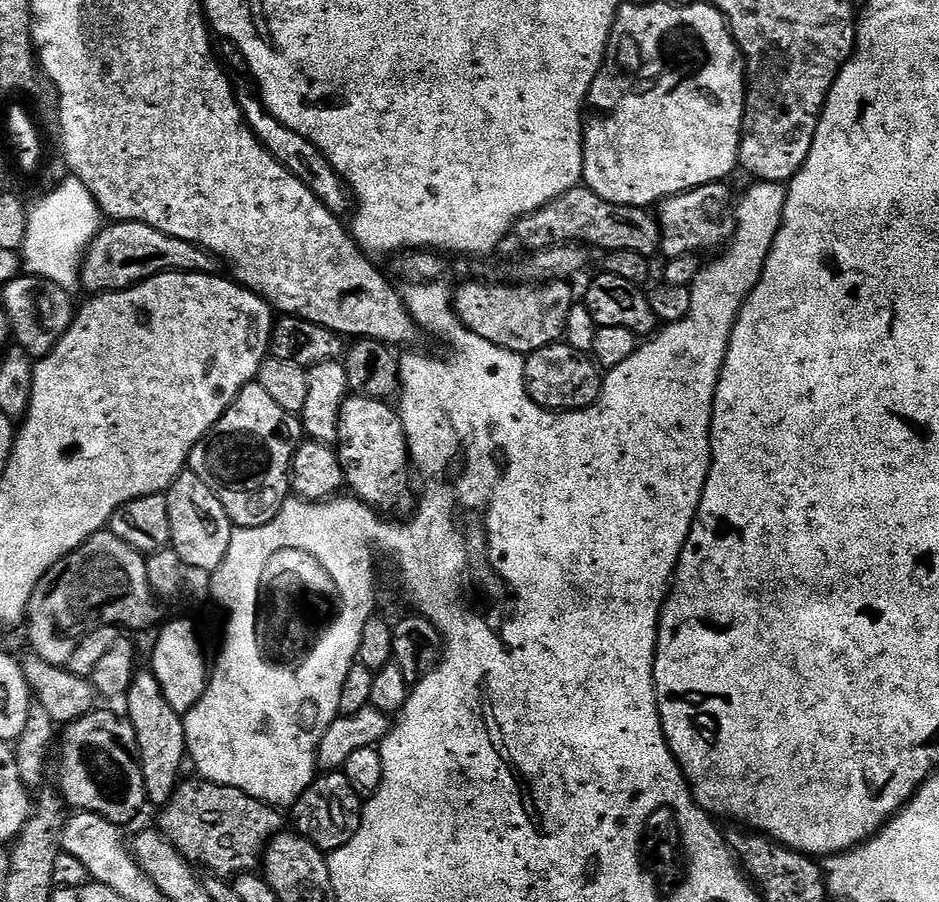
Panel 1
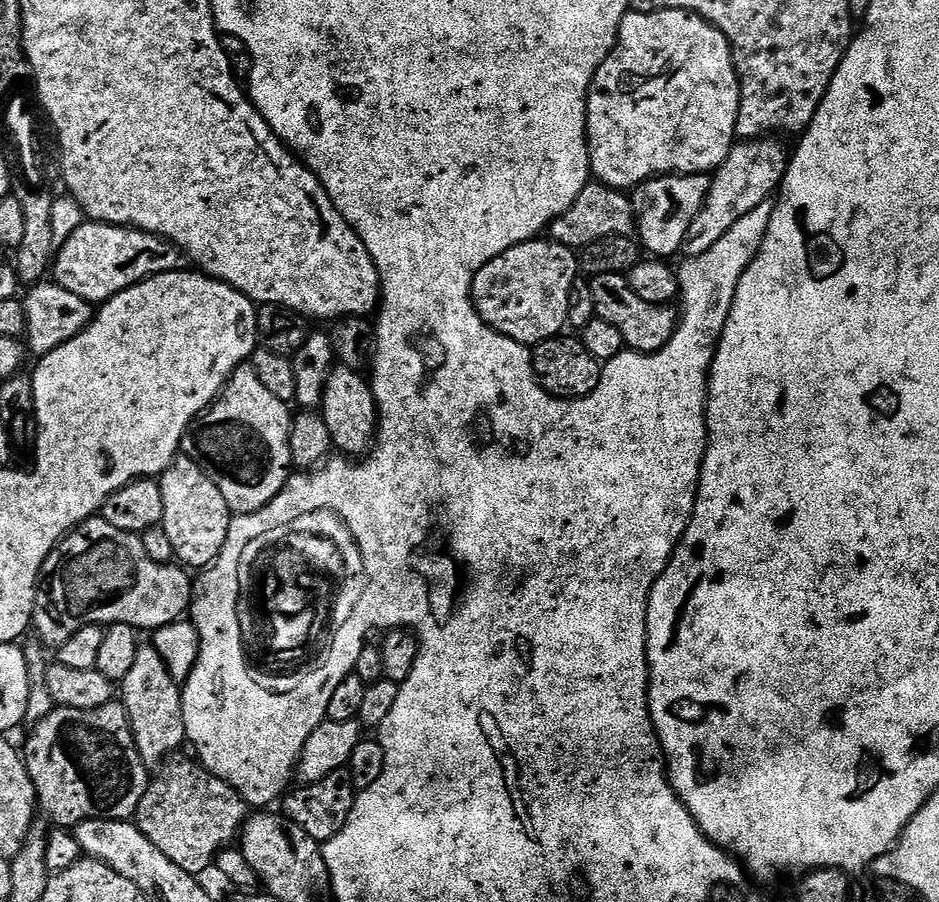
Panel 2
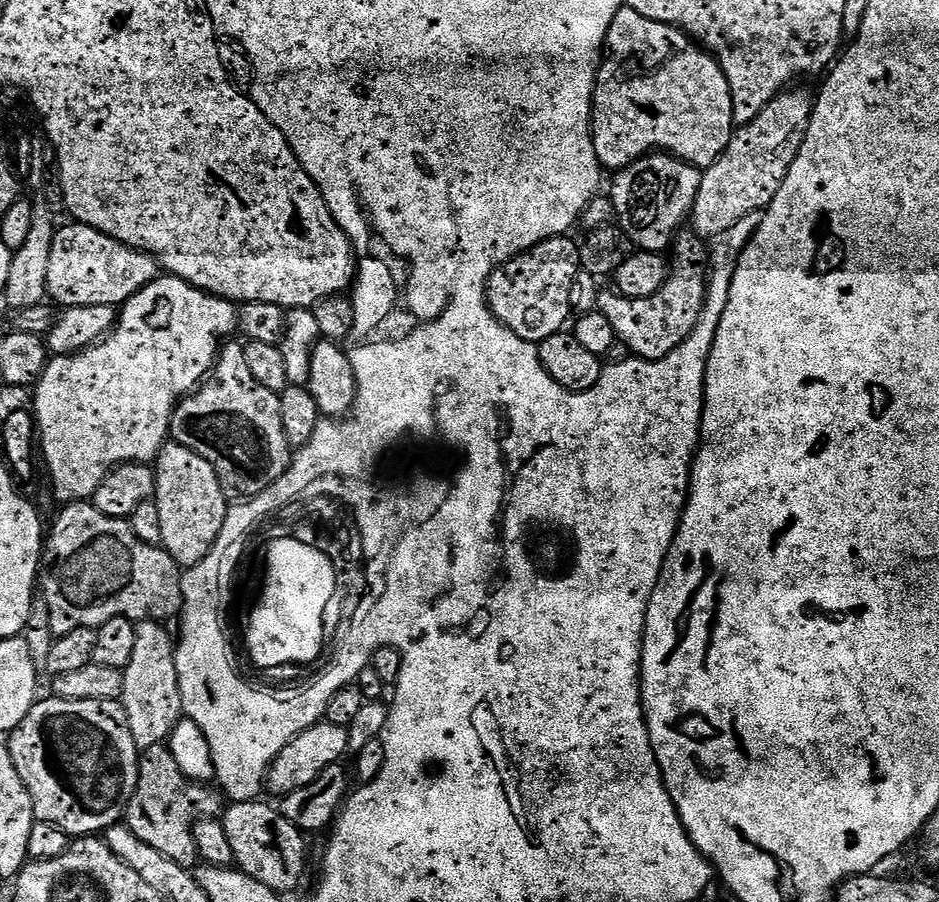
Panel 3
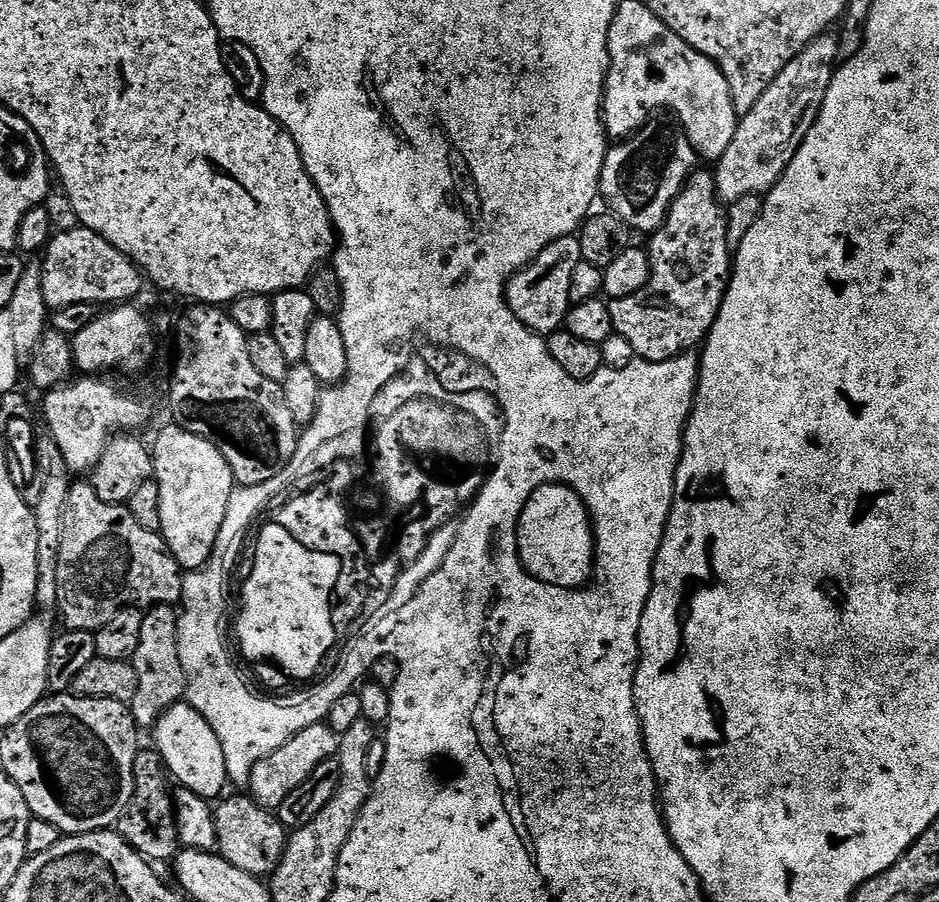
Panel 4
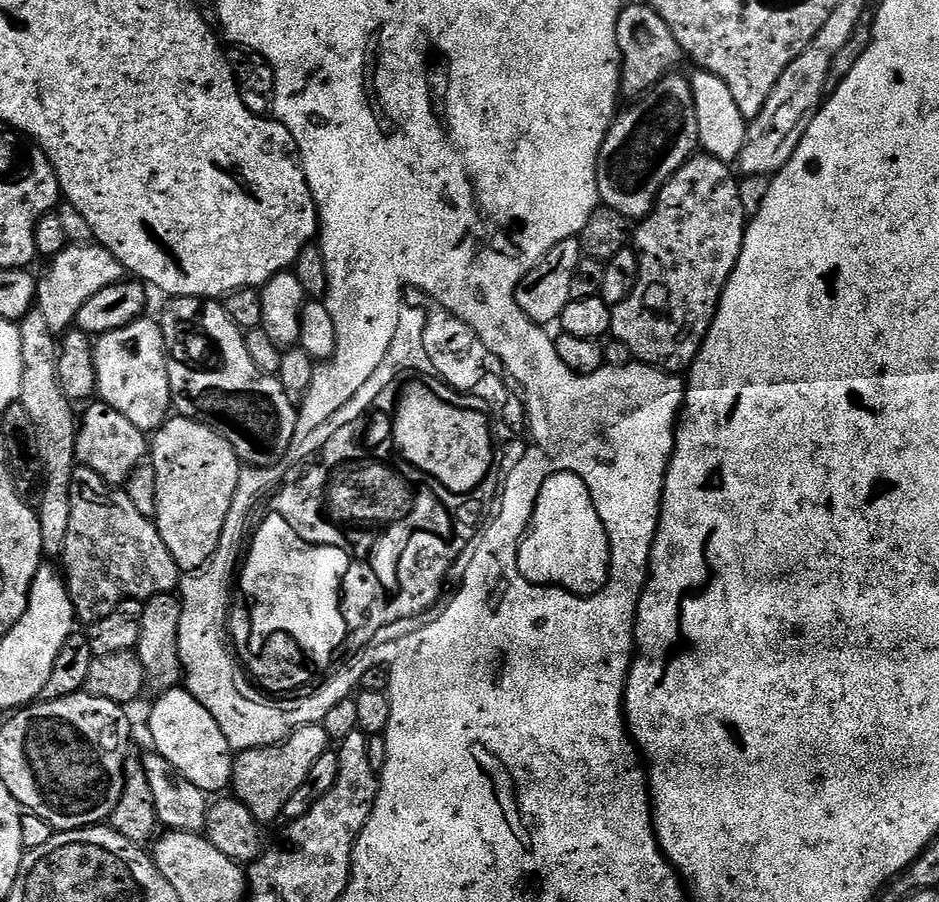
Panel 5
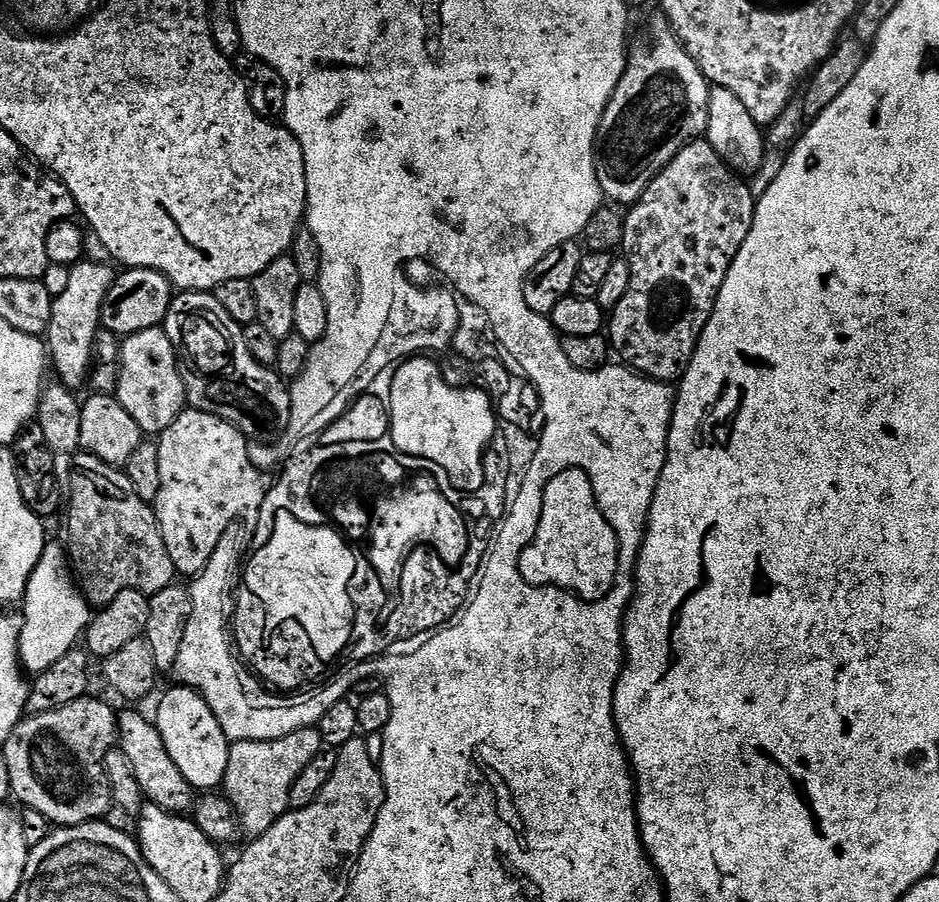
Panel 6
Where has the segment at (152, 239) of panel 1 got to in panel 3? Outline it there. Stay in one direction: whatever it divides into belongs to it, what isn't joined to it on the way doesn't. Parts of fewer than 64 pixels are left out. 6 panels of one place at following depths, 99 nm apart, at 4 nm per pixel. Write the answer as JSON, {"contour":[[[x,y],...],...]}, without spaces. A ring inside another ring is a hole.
{"contour":[[[68,222],[68,225],[57,227],[50,249],[50,267],[47,270],[46,286],[53,305],[61,309],[78,306],[123,306],[138,290],[142,290],[156,277],[161,275],[162,264],[155,256],[137,248],[118,242],[98,230],[85,224]]]}

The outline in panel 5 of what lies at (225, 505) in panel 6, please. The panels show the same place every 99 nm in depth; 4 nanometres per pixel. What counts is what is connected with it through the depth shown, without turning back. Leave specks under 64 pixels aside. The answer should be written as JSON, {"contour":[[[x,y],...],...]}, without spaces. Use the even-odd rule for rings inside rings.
{"contour":[[[173,415],[151,437],[150,462],[158,478],[154,523],[162,542],[181,573],[199,573],[218,550],[222,526],[238,490],[240,460],[230,442],[210,426]]]}

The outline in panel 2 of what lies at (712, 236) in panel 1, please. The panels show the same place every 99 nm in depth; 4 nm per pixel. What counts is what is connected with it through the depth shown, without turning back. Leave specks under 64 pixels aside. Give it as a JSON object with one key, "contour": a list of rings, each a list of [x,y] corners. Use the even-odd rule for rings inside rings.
{"contour":[[[661,174],[644,181],[631,193],[636,229],[643,251],[652,258],[672,258],[683,249],[694,221],[700,217],[712,180],[704,174]]]}

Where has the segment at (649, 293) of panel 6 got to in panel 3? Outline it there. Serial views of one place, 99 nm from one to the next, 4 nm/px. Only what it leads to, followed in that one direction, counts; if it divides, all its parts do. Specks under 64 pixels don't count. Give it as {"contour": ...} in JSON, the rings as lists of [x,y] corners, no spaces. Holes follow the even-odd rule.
{"contour":[[[684,230],[677,235],[674,241],[674,253],[676,257],[671,257],[668,270],[668,280],[650,298],[638,298],[637,300],[628,300],[625,296],[613,294],[611,291],[601,291],[598,296],[599,311],[610,318],[610,326],[614,326],[617,341],[621,345],[625,344],[629,348],[633,357],[642,360],[663,360],[671,357],[672,353],[677,351],[680,343],[687,340],[689,334],[698,326],[700,315],[708,302],[708,282],[710,277],[710,248],[707,248],[705,241],[692,230]]]}

